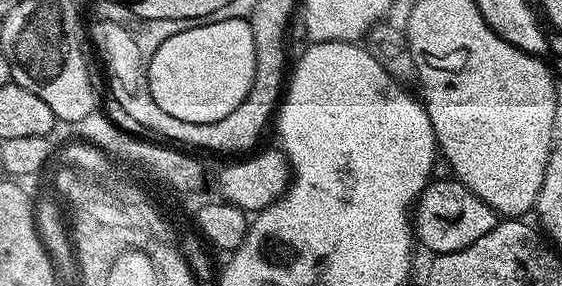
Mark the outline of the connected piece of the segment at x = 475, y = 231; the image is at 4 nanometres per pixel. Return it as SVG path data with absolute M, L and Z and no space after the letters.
M447 178L448 180L433 179L424 188L424 193L414 205L414 236L424 248L429 248L429 253L439 254L441 252L457 252L482 238L482 234L490 234L498 223L498 214L478 194L471 192L461 180Z

